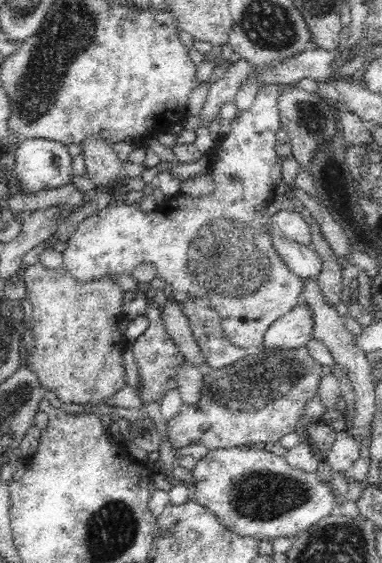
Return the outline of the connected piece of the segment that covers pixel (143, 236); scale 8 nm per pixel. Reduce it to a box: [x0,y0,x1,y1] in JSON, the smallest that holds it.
[62,84,304,348]

